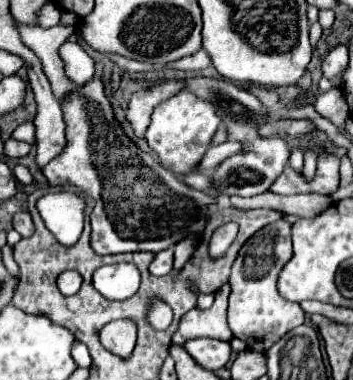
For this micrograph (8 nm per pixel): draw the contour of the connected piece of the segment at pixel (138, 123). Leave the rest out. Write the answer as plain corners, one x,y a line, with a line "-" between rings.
168,81
164,85
158,87
146,87
136,91
130,97
128,109
126,109
126,121
132,125
134,133
142,139
148,125
150,125
150,115
154,111
156,105
160,105
162,101
166,101
168,97
176,95
178,91
182,91
180,81

